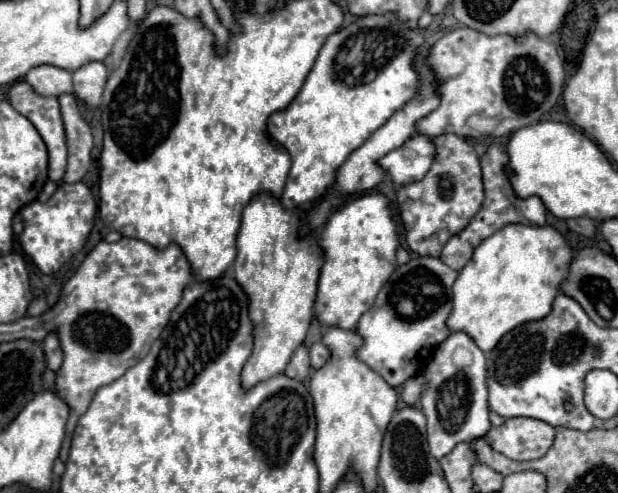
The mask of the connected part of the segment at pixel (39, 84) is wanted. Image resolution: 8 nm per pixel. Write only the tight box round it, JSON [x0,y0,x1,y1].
[24,65,72,97]

